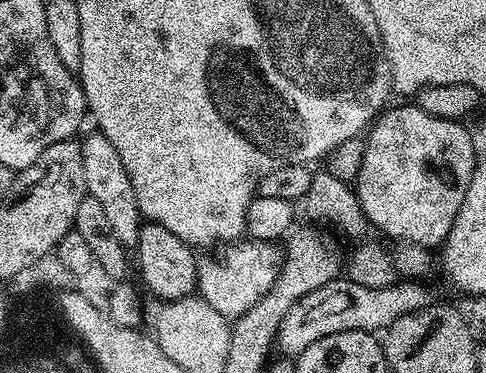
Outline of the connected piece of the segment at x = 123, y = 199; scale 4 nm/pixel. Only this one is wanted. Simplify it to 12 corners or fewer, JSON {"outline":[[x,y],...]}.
{"outline":[[102,132],[80,141],[86,193],[136,249],[143,217],[123,158]]}

